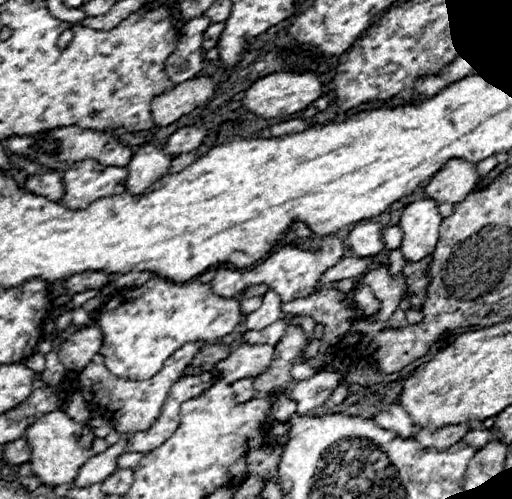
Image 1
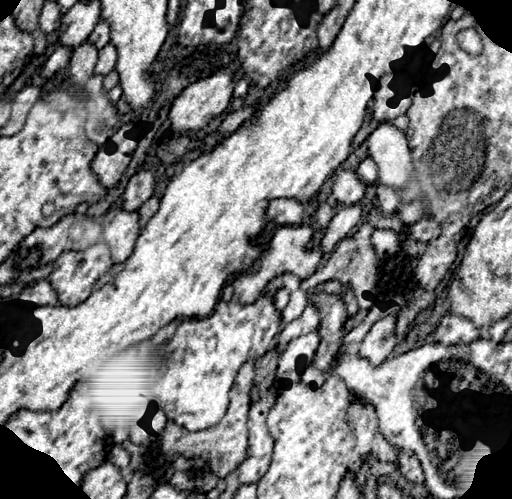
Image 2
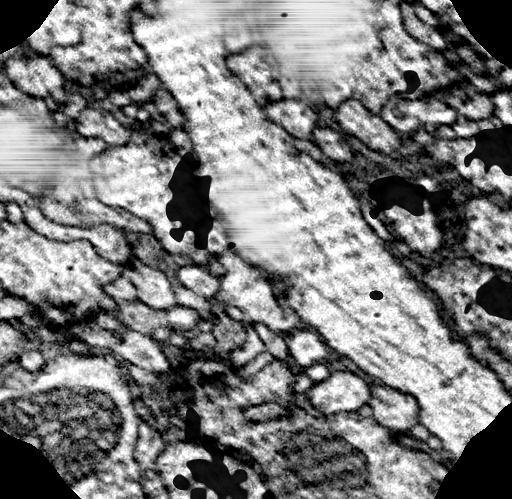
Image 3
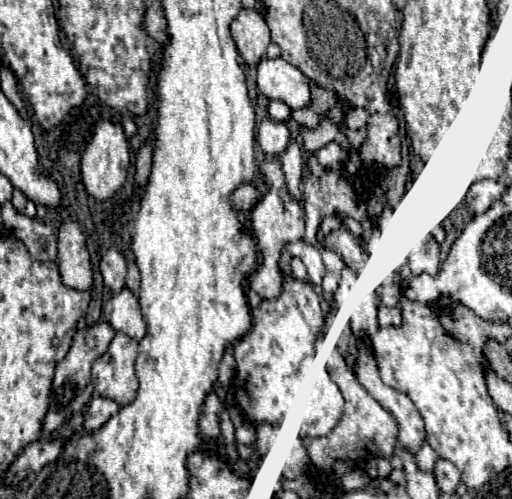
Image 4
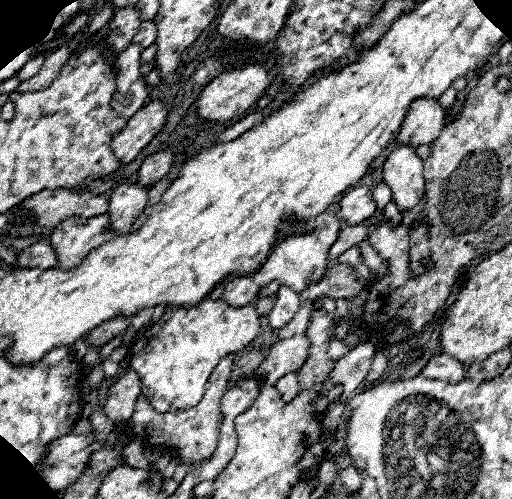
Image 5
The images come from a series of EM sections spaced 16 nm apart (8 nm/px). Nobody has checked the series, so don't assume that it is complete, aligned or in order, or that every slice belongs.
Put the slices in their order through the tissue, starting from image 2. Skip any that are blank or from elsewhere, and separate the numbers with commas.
2, 4, 1, 5, 3

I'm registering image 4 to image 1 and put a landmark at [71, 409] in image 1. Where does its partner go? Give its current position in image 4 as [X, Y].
[346, 485]

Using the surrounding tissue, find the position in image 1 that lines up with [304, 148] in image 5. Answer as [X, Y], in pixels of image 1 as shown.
[334, 168]

